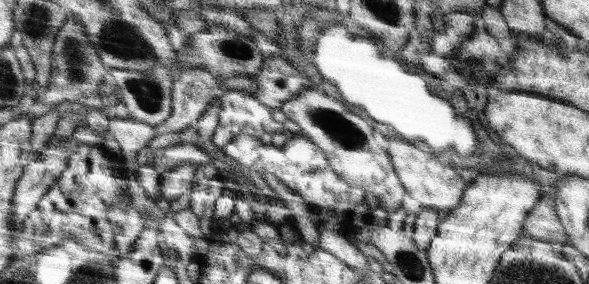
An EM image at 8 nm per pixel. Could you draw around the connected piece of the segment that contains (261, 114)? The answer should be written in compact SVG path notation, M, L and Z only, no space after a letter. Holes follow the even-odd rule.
M229 90L220 100L218 126L212 135L212 141L218 149L241 165L261 173L267 185L286 207L293 209L295 215L309 215L309 205L313 205L313 223L318 228L326 223L335 223L341 237L349 241L362 237L365 225L374 220L375 214L365 201L364 189L353 189L341 181L316 143L302 134L288 134L284 125L275 122L271 116L272 107L259 102L250 92ZM264 133L285 133L288 139L282 147L273 146L272 143L263 145L259 138Z

